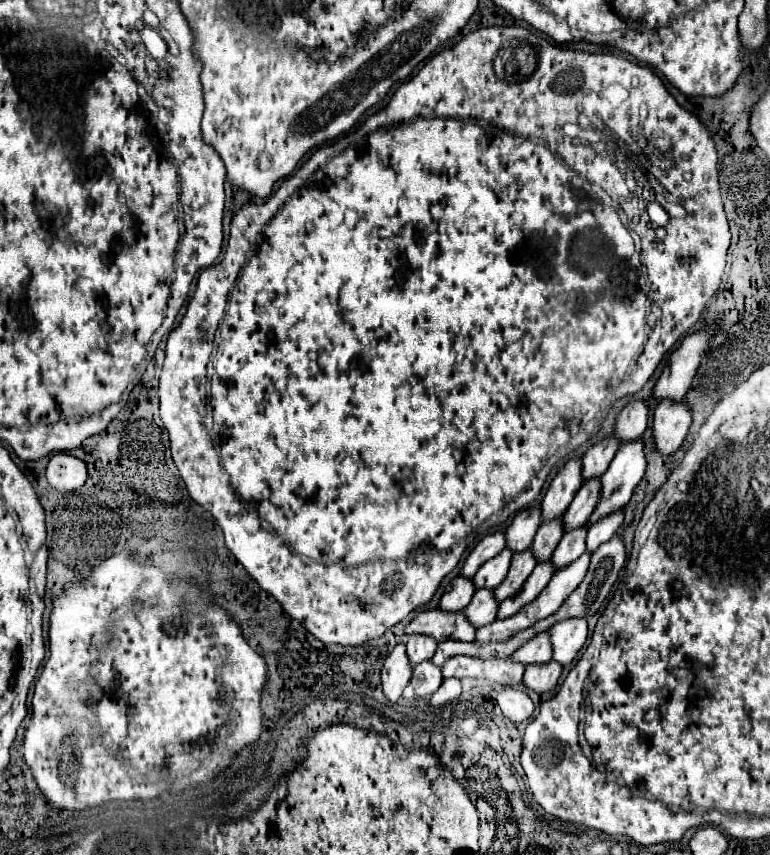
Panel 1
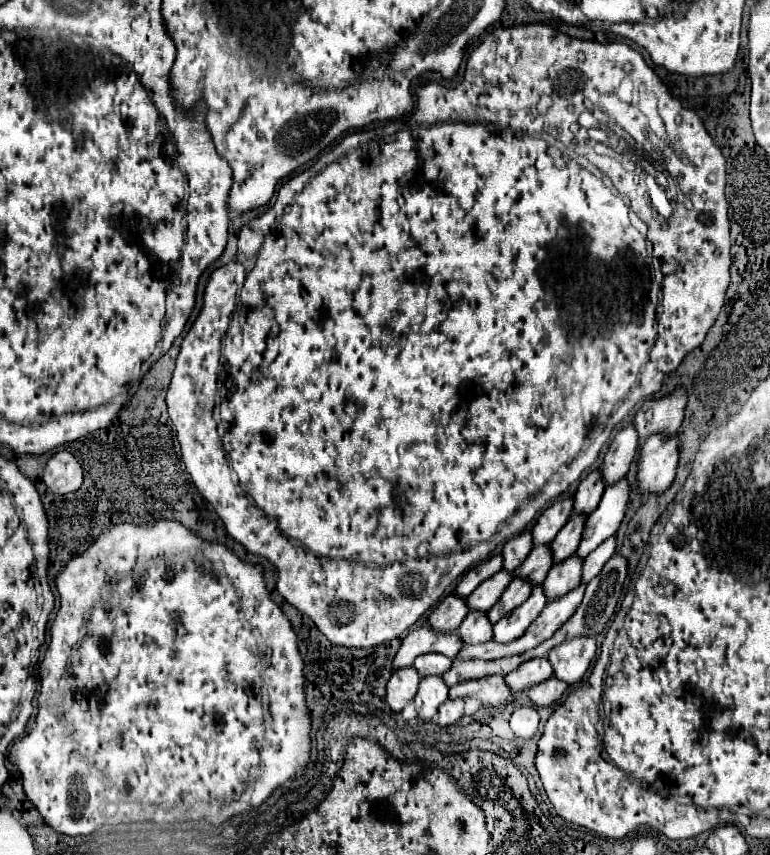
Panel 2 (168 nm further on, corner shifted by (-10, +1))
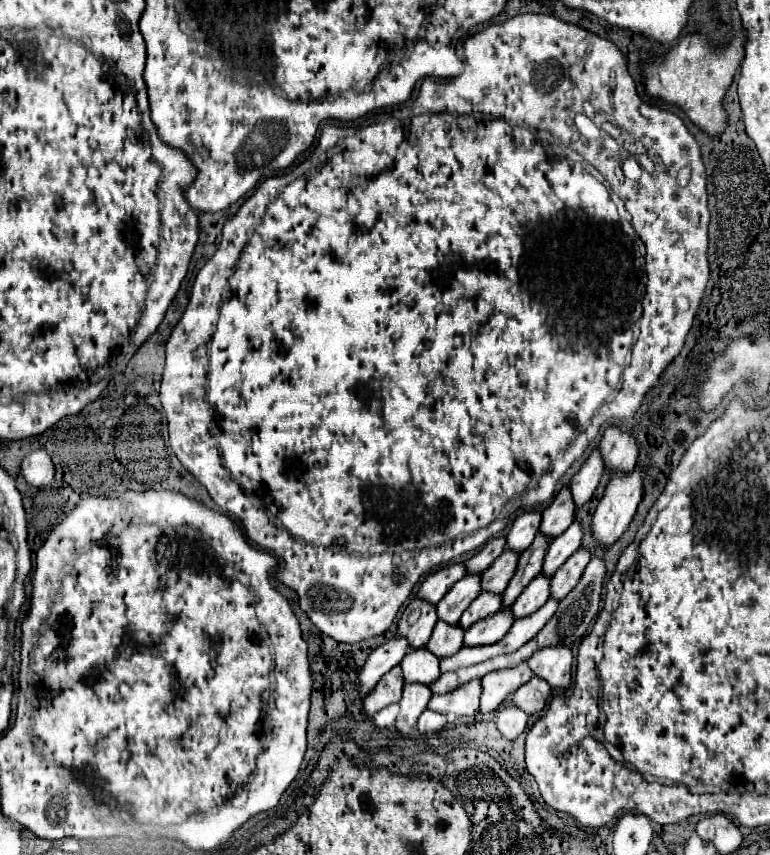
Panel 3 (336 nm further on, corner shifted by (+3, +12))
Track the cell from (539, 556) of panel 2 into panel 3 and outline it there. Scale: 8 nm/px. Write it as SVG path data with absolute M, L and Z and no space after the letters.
M510 550L502 552L494 564L484 570L480 574L480 588L484 592L492 592L492 594L502 594L510 582L510 578L516 572L516 564L518 564L518 554L512 554Z

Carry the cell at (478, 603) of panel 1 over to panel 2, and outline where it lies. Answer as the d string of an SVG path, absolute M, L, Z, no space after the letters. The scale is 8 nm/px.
M473 611L465 617L457 631L463 643L485 643L493 637L493 623L489 623L485 611Z

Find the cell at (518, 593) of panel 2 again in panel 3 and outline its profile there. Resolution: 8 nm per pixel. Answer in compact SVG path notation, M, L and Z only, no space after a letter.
M480 594L478 598L474 598L474 602L464 610L462 618L460 618L460 628L468 630L472 624L476 624L478 620L484 620L492 614L496 614L500 610L500 596L494 594Z

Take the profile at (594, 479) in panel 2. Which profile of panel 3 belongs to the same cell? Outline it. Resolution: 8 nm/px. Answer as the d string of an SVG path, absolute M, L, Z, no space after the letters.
M564 486L556 498L552 500L552 504L542 512L542 524L540 524L540 534L548 536L548 538L556 538L560 536L572 522L574 522L574 504L572 504L572 496L570 490Z

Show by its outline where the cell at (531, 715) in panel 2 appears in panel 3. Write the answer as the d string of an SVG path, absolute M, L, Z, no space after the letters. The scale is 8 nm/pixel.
M512 704L496 712L496 726L500 734L508 740L518 738L526 730L526 722L528 722L528 716L522 710L516 710L516 706Z

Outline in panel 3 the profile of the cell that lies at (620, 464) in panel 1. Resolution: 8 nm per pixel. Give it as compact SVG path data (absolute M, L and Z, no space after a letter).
M574 520L564 534L560 534L550 542L542 564L542 574L552 578L554 572L568 560L568 556L580 548L580 540L582 540L582 526L578 520Z

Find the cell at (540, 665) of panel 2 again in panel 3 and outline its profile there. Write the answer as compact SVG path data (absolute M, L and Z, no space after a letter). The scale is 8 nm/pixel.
M522 662L512 670L498 670L496 674L488 674L482 678L482 696L480 696L480 714L488 714L498 710L510 694L514 694L522 684L532 678L528 664Z

